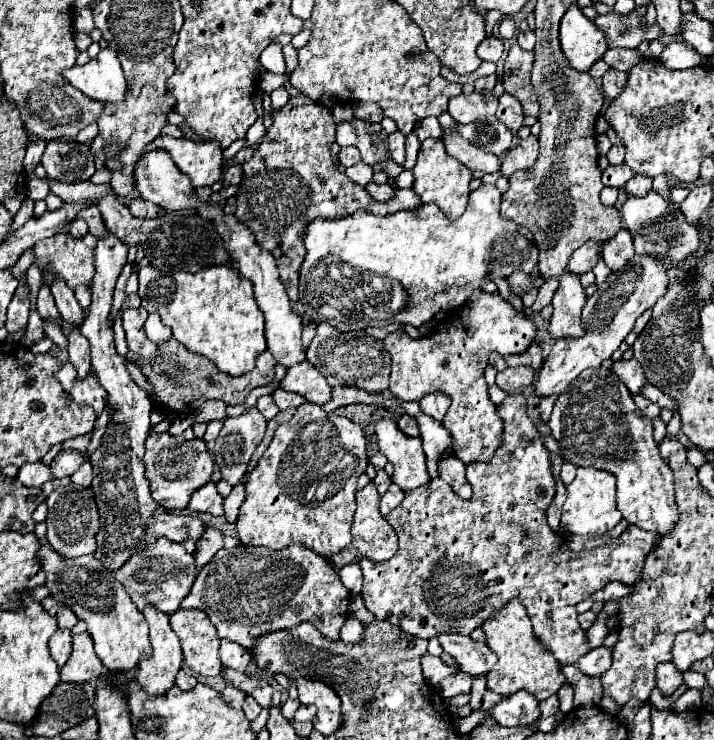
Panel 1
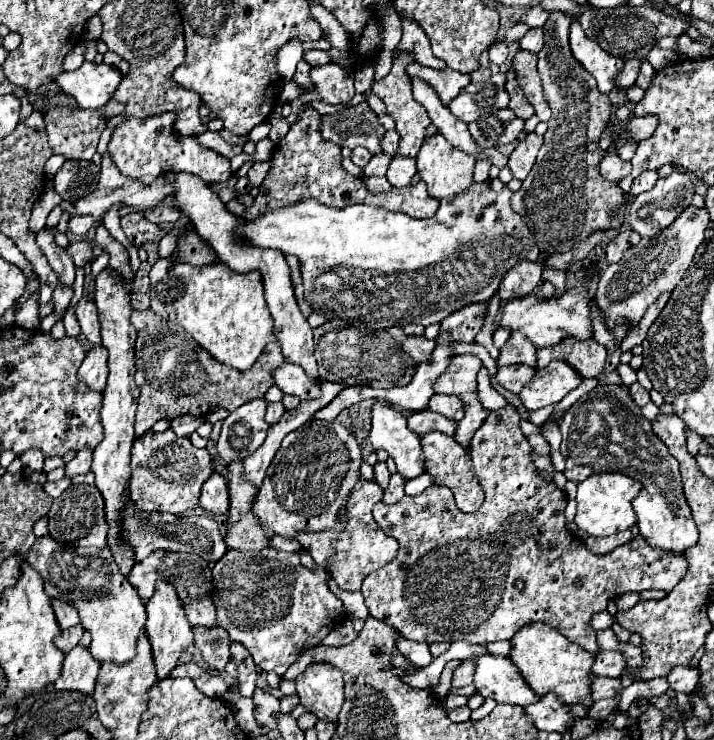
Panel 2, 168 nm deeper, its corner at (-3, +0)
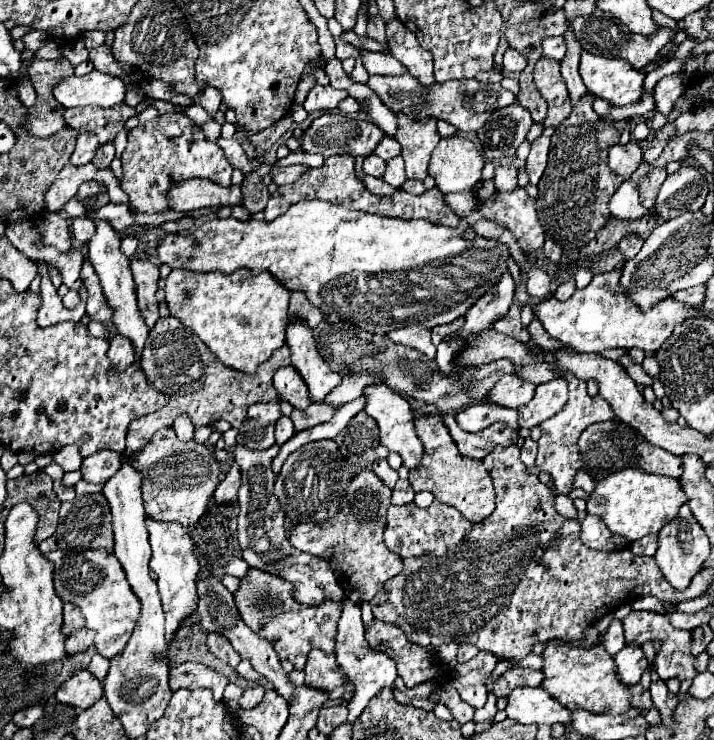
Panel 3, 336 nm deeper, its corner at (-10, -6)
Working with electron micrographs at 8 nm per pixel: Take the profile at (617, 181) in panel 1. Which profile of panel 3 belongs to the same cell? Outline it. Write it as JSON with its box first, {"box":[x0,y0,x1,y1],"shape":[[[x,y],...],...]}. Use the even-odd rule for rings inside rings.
{"box":[608,144,642,180],"shape":[[[614,144],[610,148],[610,154],[608,154],[608,166],[614,174],[622,176],[624,180],[630,178],[630,174],[638,168],[638,164],[642,162],[642,148],[638,144]]]}

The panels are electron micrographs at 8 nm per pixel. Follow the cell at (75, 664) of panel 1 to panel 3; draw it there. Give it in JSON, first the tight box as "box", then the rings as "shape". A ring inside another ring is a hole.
{"box":[56,670,102,710],"shape":[[[80,670],[68,682],[64,682],[56,692],[58,702],[70,704],[82,710],[90,708],[100,698],[102,698],[102,682],[90,670]]]}

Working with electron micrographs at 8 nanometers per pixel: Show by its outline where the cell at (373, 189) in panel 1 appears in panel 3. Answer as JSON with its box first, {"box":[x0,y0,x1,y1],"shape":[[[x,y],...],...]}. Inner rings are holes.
{"box":[364,176,394,196],"shape":[[[364,176],[364,186],[372,192],[372,194],[376,194],[376,196],[390,196],[390,194],[394,194],[394,188],[390,186],[390,184],[386,184],[382,178],[374,178],[374,176]]]}

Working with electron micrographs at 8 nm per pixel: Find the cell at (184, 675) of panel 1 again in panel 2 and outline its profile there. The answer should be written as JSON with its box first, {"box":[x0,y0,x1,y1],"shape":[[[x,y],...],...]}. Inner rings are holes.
{"box":[171,664,227,697],"shape":[[[179,664],[171,670],[171,678],[191,678],[197,688],[209,697],[222,697],[227,690],[227,682],[216,672],[208,672],[197,664]]]}

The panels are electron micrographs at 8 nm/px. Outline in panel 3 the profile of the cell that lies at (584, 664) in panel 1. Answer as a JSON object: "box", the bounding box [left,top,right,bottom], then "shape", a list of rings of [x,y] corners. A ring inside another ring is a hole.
{"box":[616,646,648,686],"shape":[[[624,646],[616,656],[616,674],[618,680],[626,686],[638,684],[642,672],[648,668],[648,660],[644,658],[644,652],[640,646]]]}

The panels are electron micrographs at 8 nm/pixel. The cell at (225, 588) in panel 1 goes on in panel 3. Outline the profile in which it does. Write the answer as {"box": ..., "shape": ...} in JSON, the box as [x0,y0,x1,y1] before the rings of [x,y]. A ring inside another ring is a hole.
{"box":[234,568,342,670],"shape":[[[248,568],[248,574],[240,578],[240,586],[234,592],[236,608],[244,624],[260,638],[268,640],[280,660],[288,660],[294,670],[304,670],[310,650],[318,648],[326,654],[334,652],[338,618],[342,614],[342,602],[324,600],[318,606],[298,604],[292,596],[292,584],[274,574],[266,574],[258,568]]]}

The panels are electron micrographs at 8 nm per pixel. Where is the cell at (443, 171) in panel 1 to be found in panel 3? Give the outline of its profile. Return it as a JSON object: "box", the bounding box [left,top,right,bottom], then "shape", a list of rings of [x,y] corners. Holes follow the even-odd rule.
{"box":[428,136,484,194],"shape":[[[452,136],[452,138],[442,138],[438,146],[432,152],[430,158],[430,168],[428,174],[436,180],[436,188],[442,194],[452,194],[452,192],[468,192],[472,190],[480,180],[482,180],[482,166],[484,158],[478,152],[476,144],[470,142],[468,138],[462,136]]]}

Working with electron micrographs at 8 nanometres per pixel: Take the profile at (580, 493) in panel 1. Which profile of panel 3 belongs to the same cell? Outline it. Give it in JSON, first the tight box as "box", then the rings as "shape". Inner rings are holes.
{"box":[586,468,688,542],"shape":[[[630,468],[608,474],[602,480],[596,480],[596,488],[586,502],[588,502],[586,508],[588,514],[602,518],[614,536],[634,542],[646,534],[656,534],[664,522],[668,522],[678,514],[680,504],[688,502],[688,498],[676,478],[654,476]]]}

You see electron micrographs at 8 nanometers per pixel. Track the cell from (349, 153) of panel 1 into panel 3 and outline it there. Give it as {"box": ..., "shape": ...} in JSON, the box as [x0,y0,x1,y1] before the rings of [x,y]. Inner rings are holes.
{"box":[364,154,386,178],"shape":[[[376,154],[364,158],[364,174],[380,178],[384,174],[384,168],[386,168],[386,162],[382,158],[378,158]]]}

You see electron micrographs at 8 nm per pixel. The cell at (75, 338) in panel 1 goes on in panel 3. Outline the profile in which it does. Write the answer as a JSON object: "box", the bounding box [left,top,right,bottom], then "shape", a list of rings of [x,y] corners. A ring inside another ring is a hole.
{"box":[82,260,110,324],"shape":[[[84,260],[84,266],[82,266],[82,280],[88,290],[86,314],[90,316],[90,320],[96,320],[100,324],[108,324],[110,322],[110,306],[106,306],[98,276],[94,274],[94,268],[90,266],[88,260]]]}

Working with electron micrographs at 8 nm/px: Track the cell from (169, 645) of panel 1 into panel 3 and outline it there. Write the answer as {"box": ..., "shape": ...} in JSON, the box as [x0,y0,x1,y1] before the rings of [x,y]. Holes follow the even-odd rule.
{"box":[146,518,200,644],"shape":[[[148,518],[146,522],[148,534],[150,534],[150,546],[152,546],[152,558],[150,558],[150,570],[156,574],[158,592],[164,606],[166,616],[166,642],[170,644],[180,628],[180,624],[190,618],[196,610],[196,574],[200,570],[198,560],[192,554],[192,538],[188,534],[188,528],[176,524],[176,522],[154,522]]]}

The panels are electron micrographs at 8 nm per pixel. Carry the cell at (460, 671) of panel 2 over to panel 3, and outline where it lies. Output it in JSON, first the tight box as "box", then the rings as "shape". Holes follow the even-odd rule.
{"box":[450,652,498,708],"shape":[[[478,652],[476,658],[472,658],[466,664],[458,664],[450,672],[450,684],[458,690],[458,694],[460,694],[460,698],[464,702],[468,702],[474,708],[482,708],[484,702],[486,702],[486,698],[488,698],[488,694],[486,694],[486,678],[492,674],[492,670],[496,668],[496,664],[498,664],[498,656],[494,656],[490,652]]]}

